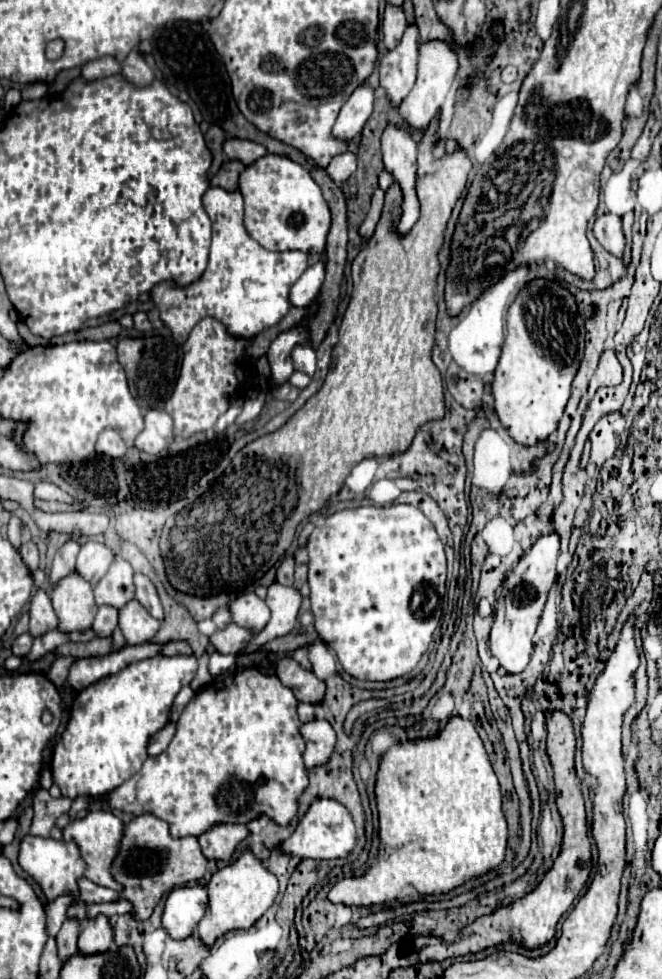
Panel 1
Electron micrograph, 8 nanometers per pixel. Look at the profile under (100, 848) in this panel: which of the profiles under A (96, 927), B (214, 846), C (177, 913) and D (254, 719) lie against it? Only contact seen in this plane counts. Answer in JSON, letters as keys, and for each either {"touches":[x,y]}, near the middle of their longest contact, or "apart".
{"A":"apart","B":"apart","C":"apart","D":{"touches":[110,808]}}

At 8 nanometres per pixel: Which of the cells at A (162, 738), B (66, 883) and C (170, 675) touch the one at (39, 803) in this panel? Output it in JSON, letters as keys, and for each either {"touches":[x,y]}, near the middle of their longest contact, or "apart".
{"A":"apart","B":{"touches":[39,836]},"C":{"touches":[67,796]}}

